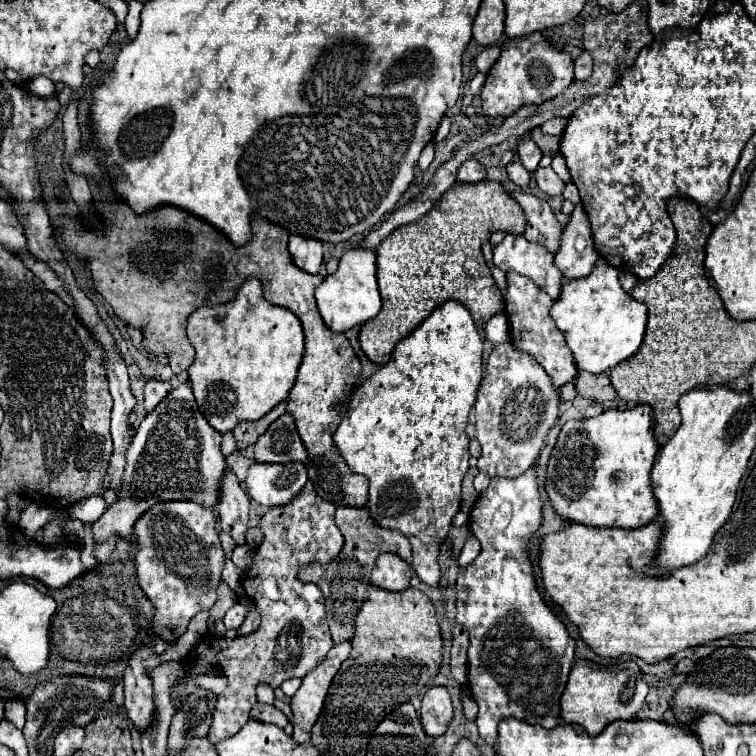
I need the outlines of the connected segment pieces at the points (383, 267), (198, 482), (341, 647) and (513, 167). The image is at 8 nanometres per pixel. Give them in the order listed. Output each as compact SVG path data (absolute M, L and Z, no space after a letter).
M481 180L477 184L455 182L423 218L395 228L385 240L381 240L377 248L377 280L383 298L383 308L377 318L361 326L359 342L367 358L377 364L387 364L395 344L405 338L411 330L415 330L435 308L439 308L447 300L461 302L471 312L475 324L487 324L491 316L503 314L505 300L483 258L481 244L487 242L489 236L497 230L503 234L521 236L525 232L525 224L527 220L523 216L521 206L503 190L503 186L493 180Z
M181 382L143 418L127 452L119 500L91 526L93 540L105 540L105 536L113 536L115 532L129 536L133 522L161 500L193 500L197 504L215 506L219 478L227 466L219 446L221 434L201 416L191 384Z
M349 642L335 644L329 650L329 654L325 656L325 660L321 664L317 664L317 668L313 668L313 672L307 672L307 676L303 676L297 694L291 698L293 728L295 728L293 740L295 742L299 742L299 744L310 742L311 730L323 708L327 688L329 688L335 672L339 670L341 662L349 656L349 652L351 652Z
M511 162L509 168L507 168L507 174L509 174L509 178L511 178L517 186L521 186L521 188L527 188L527 186L529 186L531 174L529 174L525 168L521 168L519 162Z

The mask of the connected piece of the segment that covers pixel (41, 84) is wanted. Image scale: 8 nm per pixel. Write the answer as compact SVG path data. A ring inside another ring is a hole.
M39 76L35 80L29 80L27 88L29 88L29 92L33 92L39 98L49 98L49 96L55 94L55 84L49 78L43 78L43 76Z

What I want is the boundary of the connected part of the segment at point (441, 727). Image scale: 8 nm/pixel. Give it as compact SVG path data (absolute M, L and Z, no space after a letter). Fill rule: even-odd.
M433 686L425 692L421 702L421 724L429 738L445 734L453 718L453 706L447 690L443 686Z

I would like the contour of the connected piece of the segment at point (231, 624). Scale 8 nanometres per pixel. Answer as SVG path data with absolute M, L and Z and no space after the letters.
M235 604L235 606L225 614L225 618L223 618L223 622L225 622L227 628L239 628L239 626L243 624L243 620L245 620L245 608L243 608L241 604Z

